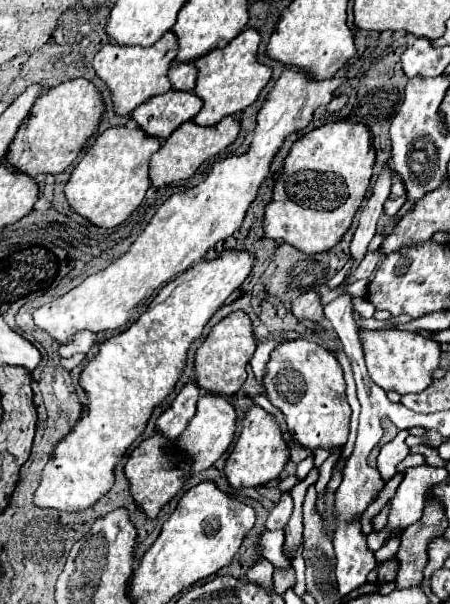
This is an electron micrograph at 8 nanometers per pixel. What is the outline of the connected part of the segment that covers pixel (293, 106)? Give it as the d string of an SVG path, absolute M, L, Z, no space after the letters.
M293 65L285 69L257 115L255 137L249 151L241 157L227 157L213 163L209 175L197 187L171 195L157 209L151 223L125 255L121 255L107 269L87 277L79 287L71 289L63 297L41 305L33 313L35 325L45 329L59 343L67 343L77 331L83 329L117 331L127 325L133 311L145 305L145 301L163 283L175 279L179 273L199 263L215 243L225 241L241 227L249 205L257 197L259 187L269 177L269 167L285 137L303 131L311 123L315 109L327 105L335 97L335 91L345 83L345 77L347 67L339 69L331 81L311 81L309 75Z

